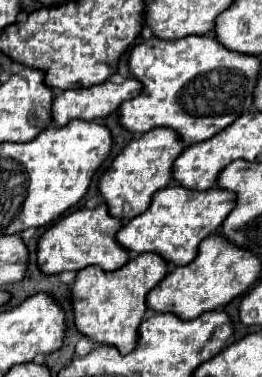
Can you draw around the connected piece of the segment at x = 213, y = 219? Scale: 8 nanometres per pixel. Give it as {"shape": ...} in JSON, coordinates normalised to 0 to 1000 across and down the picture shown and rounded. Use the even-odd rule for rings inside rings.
{"shape":[[[641,491],[618,507],[603,507],[580,528],[580,544],[550,560],[550,570],[527,570],[473,592],[466,613],[450,613],[443,634],[450,645],[504,666],[504,671],[603,671],[641,698],[664,703],[710,703],[748,687],[756,650],[794,623],[824,618],[847,597],[847,581],[901,549],[901,512],[863,507],[847,496],[809,496],[794,507],[733,507],[695,491]]]}

